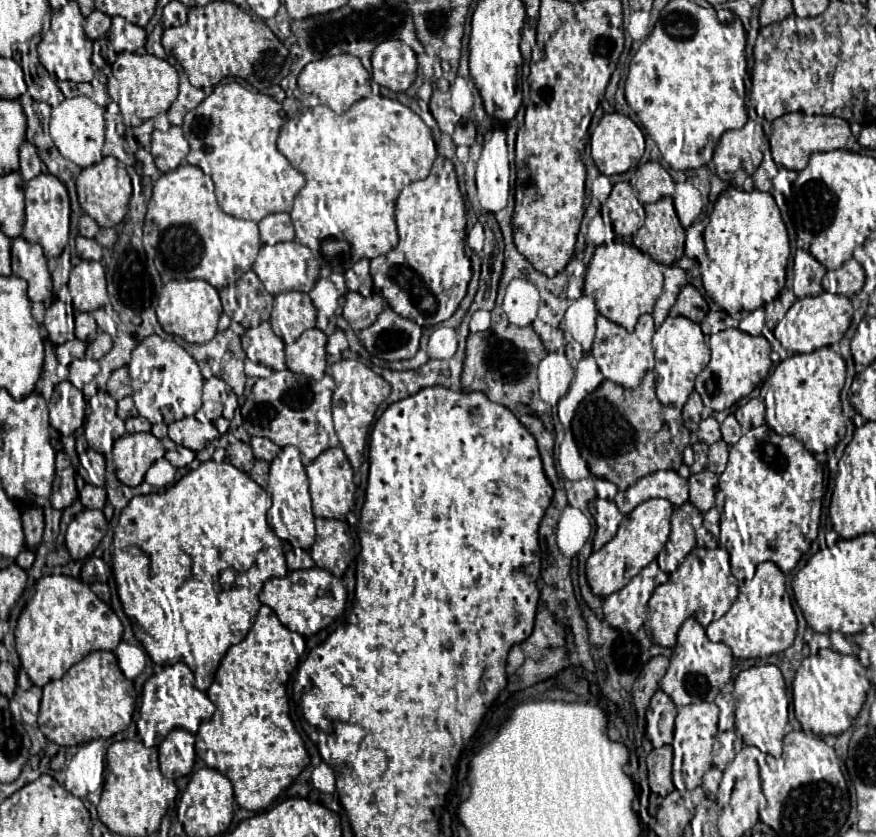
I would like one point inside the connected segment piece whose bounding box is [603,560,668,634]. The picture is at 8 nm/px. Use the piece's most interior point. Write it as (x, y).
(627, 609)

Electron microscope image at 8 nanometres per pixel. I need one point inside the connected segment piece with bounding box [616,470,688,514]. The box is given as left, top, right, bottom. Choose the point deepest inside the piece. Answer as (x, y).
(667, 484)

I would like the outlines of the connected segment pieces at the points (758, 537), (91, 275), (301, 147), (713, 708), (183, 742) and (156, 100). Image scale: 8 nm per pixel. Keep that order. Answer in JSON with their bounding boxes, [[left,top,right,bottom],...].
[[715,424,824,582],[56,260,108,312],[278,96,437,274],[674,702,718,790],[158,730,194,780],[107,54,178,126]]

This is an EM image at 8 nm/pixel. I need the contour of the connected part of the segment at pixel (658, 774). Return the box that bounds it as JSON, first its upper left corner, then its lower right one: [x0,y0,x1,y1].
[646,745,674,796]

